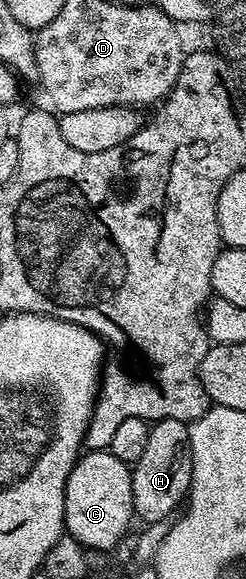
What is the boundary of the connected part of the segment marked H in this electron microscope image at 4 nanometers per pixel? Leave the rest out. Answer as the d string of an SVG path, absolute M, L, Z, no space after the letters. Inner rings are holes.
M164 419L150 425L144 455L132 467L132 503L137 520L142 523L164 521L174 508L187 500L192 479L192 451L187 422Z

